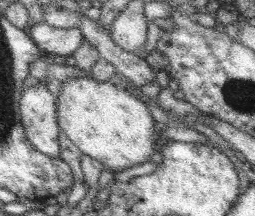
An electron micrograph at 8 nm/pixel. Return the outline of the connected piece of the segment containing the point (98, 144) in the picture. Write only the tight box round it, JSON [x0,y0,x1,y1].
[56,75,159,173]

